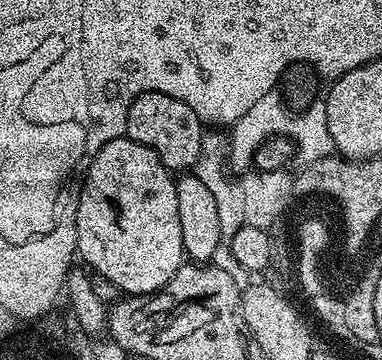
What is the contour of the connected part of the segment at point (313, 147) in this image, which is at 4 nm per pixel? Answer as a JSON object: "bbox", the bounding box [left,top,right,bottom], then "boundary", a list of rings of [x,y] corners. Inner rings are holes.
{"bbox":[229,90,335,169],"boundary":[[[274,90],[263,94],[243,118],[239,118],[231,125],[229,136],[229,164],[234,169],[250,167],[253,155],[262,151],[263,145],[270,138],[288,138],[295,145],[295,156],[305,164],[313,164],[319,158],[334,155],[335,149],[331,142],[331,130],[327,130],[327,114],[325,105],[314,102],[309,108],[301,112],[293,112],[282,100],[280,91]]]}

